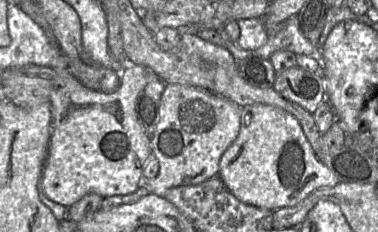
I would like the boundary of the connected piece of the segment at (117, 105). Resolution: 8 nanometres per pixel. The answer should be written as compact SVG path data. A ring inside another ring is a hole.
M126 63L117 89L105 93L85 87L66 65L54 69L57 71L57 79L50 94L52 131L41 177L42 191L47 198L67 208L89 193L107 198L135 192L141 186L144 166L151 153L151 138L145 134L137 120L136 100L148 83L159 78L158 75L148 66Z

